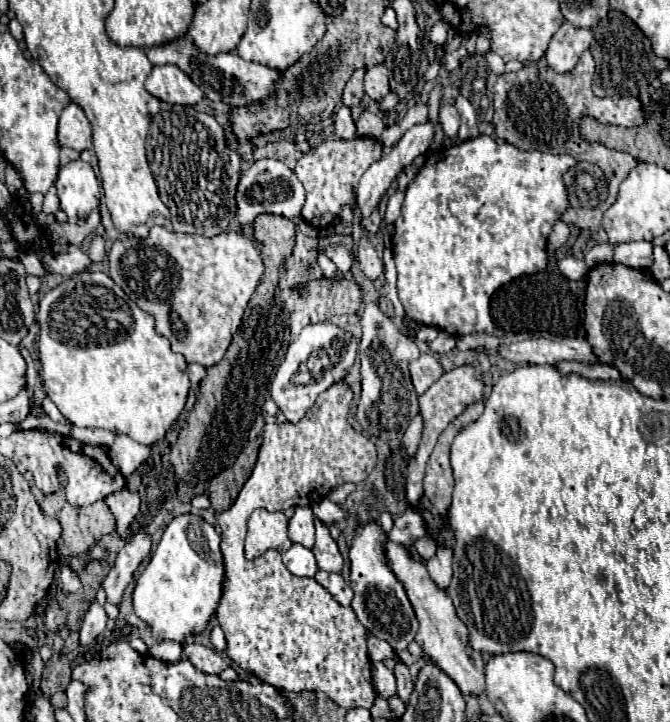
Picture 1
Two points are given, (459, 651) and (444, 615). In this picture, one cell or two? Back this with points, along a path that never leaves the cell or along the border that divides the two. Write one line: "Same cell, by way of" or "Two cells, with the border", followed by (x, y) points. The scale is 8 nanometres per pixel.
Same cell, by way of (450, 633)

